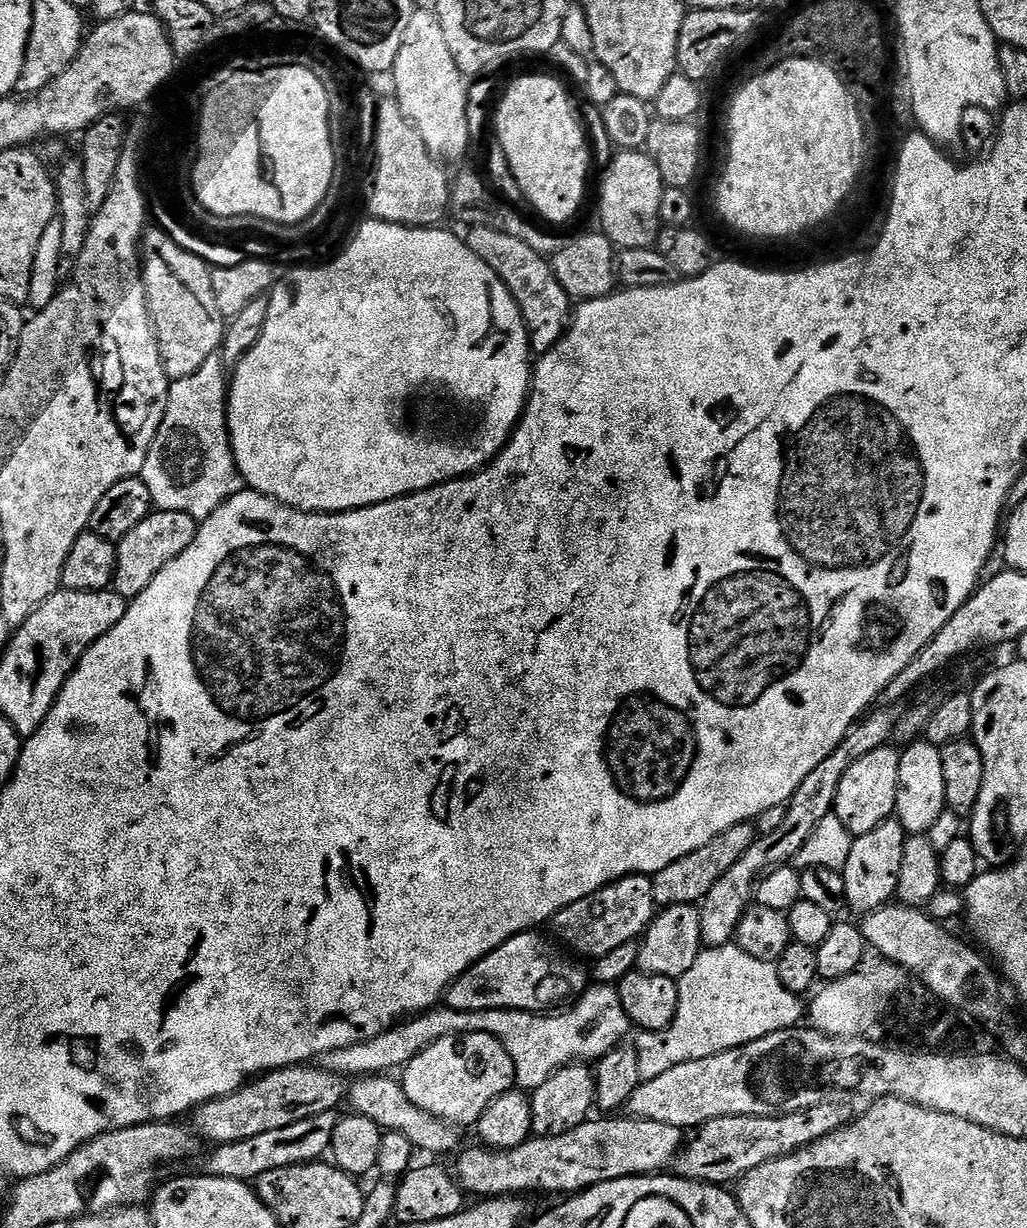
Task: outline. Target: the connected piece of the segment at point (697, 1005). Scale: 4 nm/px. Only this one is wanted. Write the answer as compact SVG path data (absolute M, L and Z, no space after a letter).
M737 949L736 956L716 952L712 957L699 960L686 974L677 979L679 1002L672 1022L672 1032L664 1038L664 1070L672 1070L685 1062L701 1061L702 1058L718 1056L732 1049L741 1048L755 1041L767 1039L774 1033L796 1025L806 1014L803 997L795 996L783 985L778 967L771 961L758 960L745 951Z

